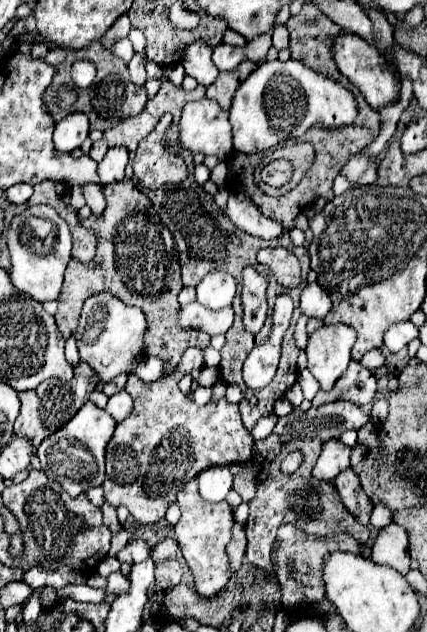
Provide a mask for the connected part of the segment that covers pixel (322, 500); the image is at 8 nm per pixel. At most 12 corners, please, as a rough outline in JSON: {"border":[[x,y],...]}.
{"border":[[300,441],[292,475],[258,475],[246,557],[276,583],[270,553],[284,523],[316,537],[370,537],[332,483],[312,479],[322,443]]}

